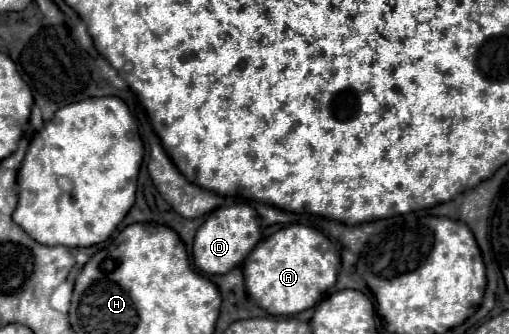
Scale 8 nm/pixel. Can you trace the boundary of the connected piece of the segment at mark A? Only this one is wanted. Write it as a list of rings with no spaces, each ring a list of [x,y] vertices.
[[[289,225],[263,239],[243,263],[249,297],[271,315],[297,315],[315,307],[337,281],[341,259],[327,235],[315,227]]]

